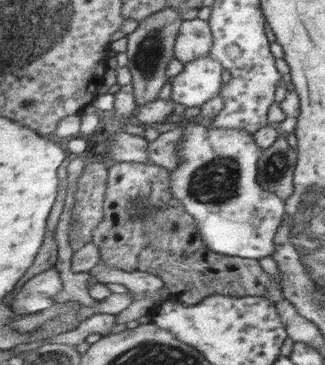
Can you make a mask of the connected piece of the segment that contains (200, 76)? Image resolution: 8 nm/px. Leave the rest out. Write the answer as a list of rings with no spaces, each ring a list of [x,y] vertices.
[[[212,56],[199,57],[194,61],[186,62],[184,65],[184,72],[174,77],[172,81],[172,92],[170,97],[174,98],[177,103],[182,103],[186,107],[202,107],[205,103],[214,99],[221,93],[224,81],[222,81],[222,73],[226,68],[222,63],[216,61]]]

